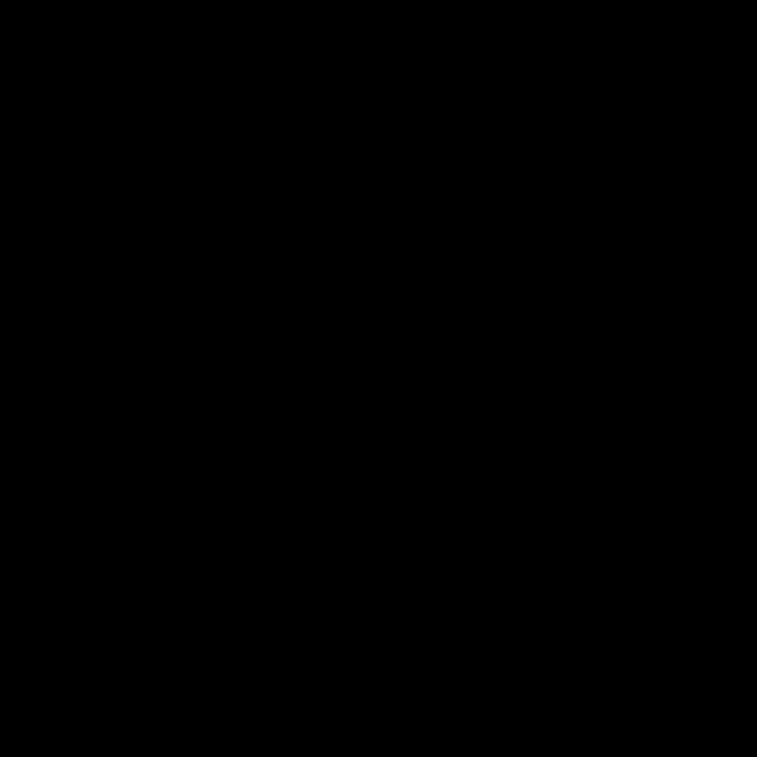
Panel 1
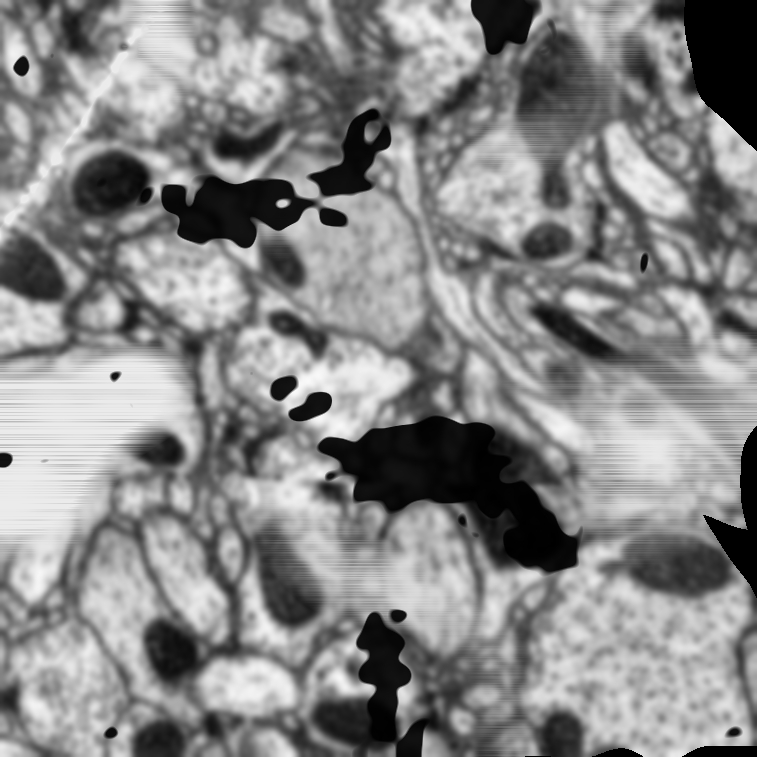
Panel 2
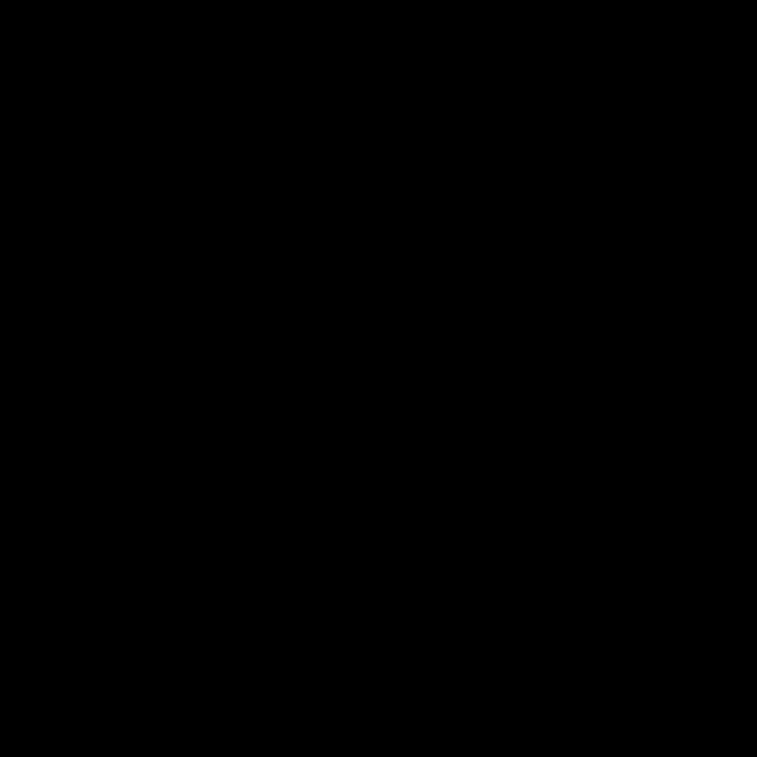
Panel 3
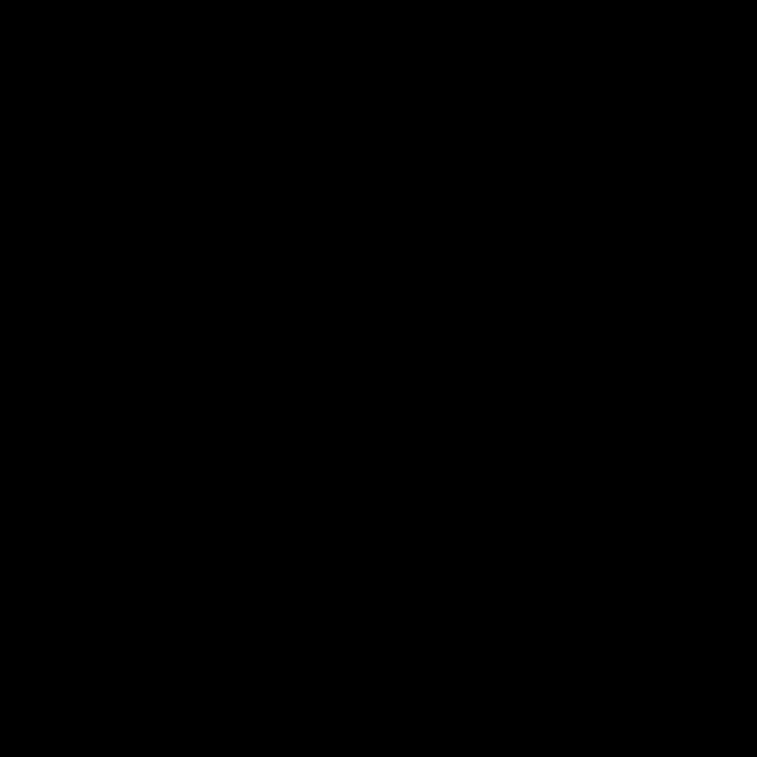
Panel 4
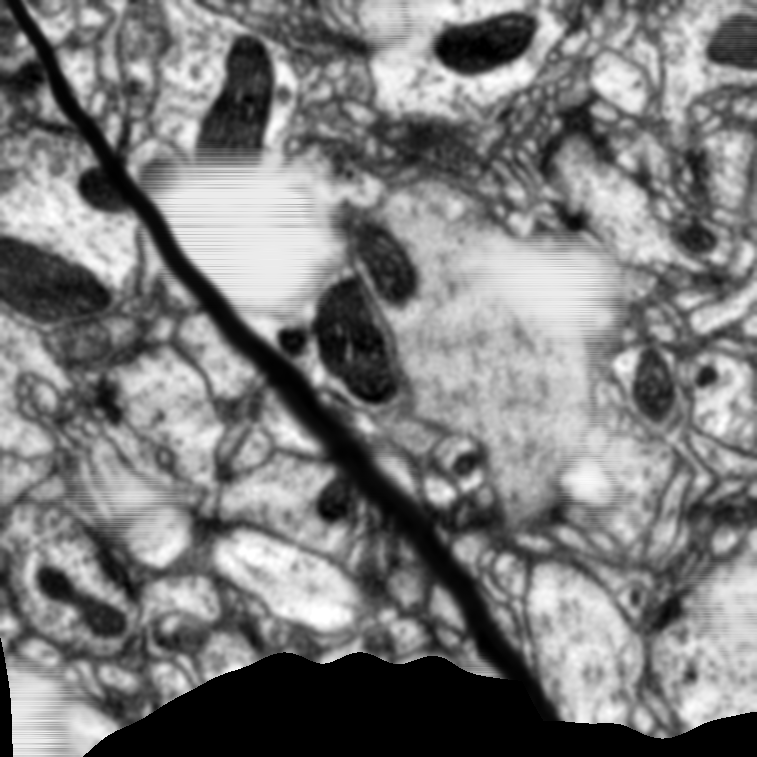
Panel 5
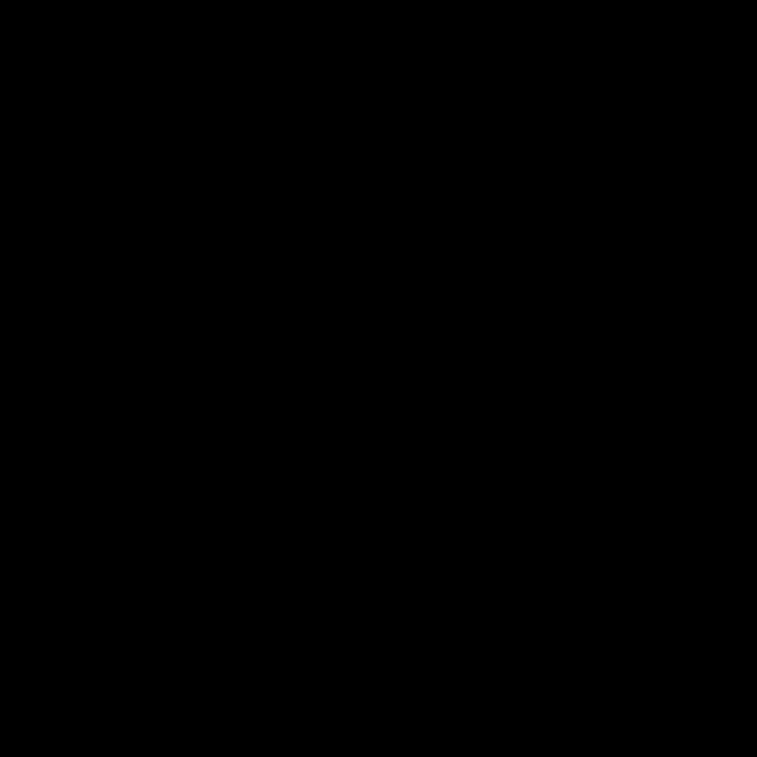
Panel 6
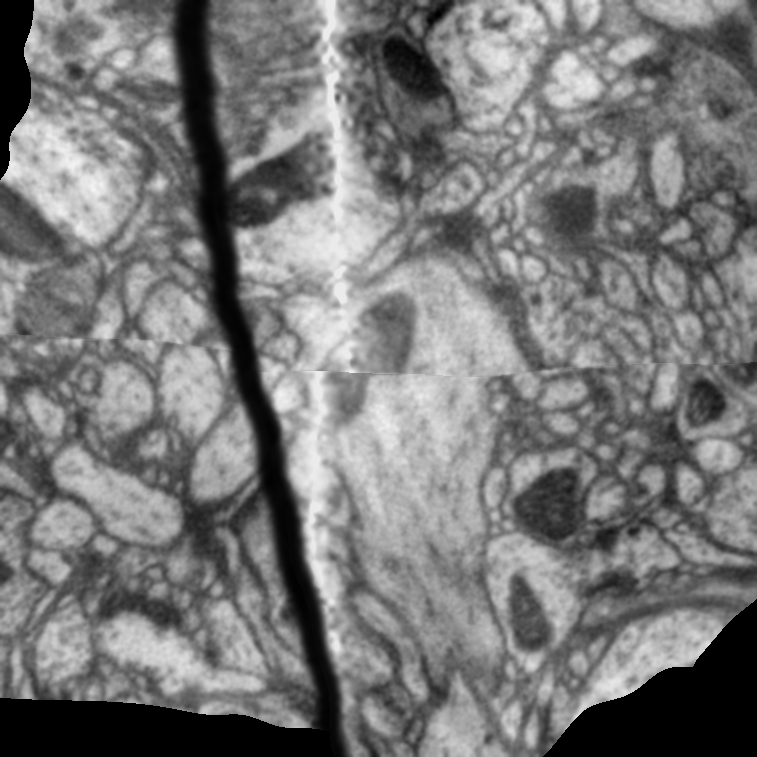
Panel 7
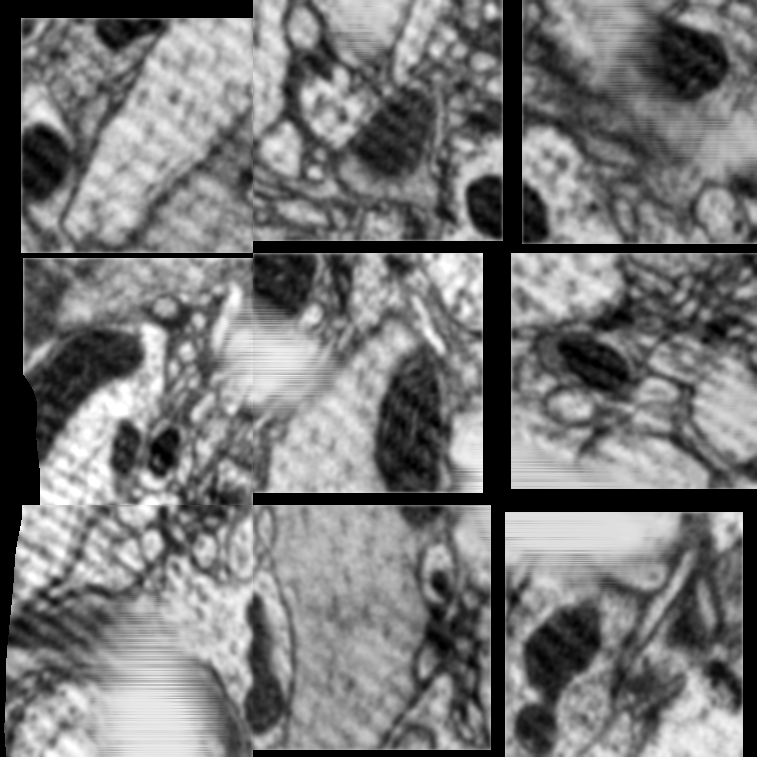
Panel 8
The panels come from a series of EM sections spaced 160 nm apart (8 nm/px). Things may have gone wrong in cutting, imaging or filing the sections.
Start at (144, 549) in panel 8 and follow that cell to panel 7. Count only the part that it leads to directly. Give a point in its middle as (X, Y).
(688, 486)

